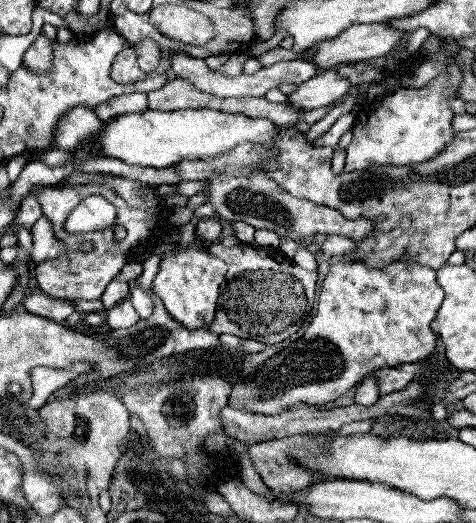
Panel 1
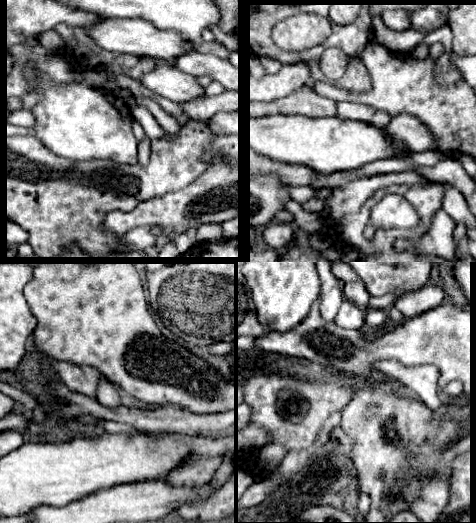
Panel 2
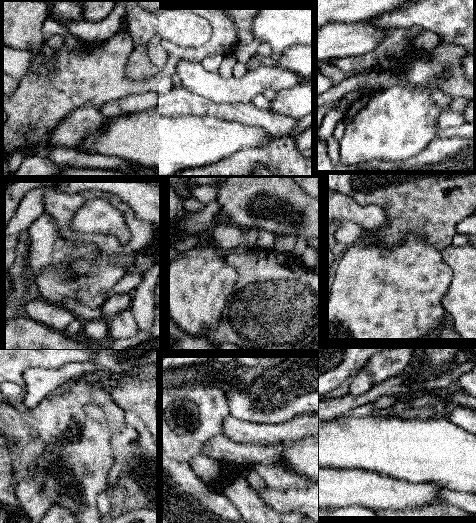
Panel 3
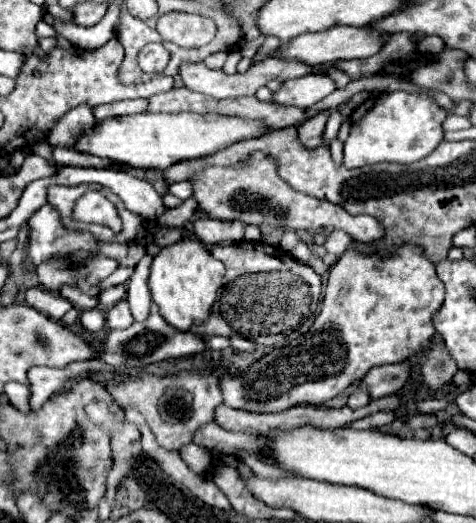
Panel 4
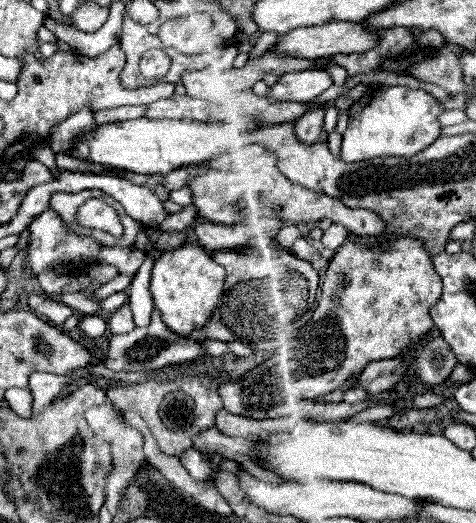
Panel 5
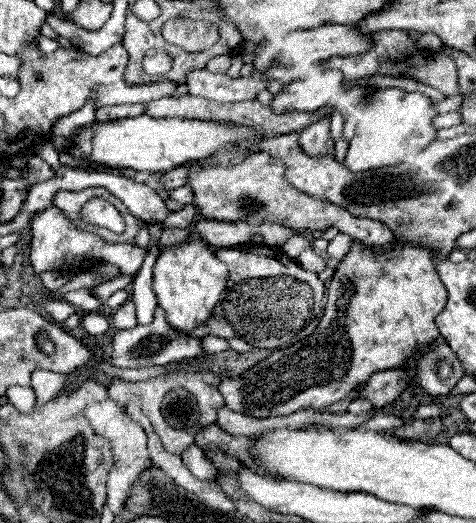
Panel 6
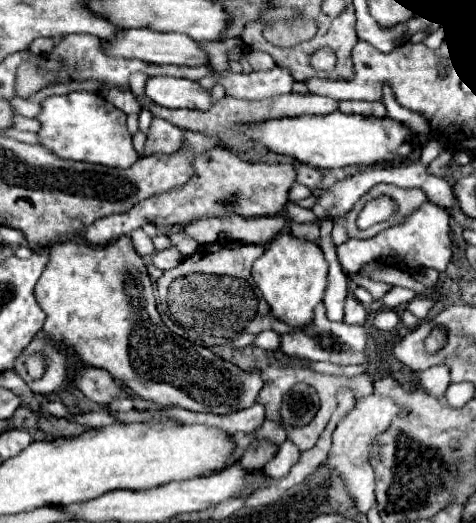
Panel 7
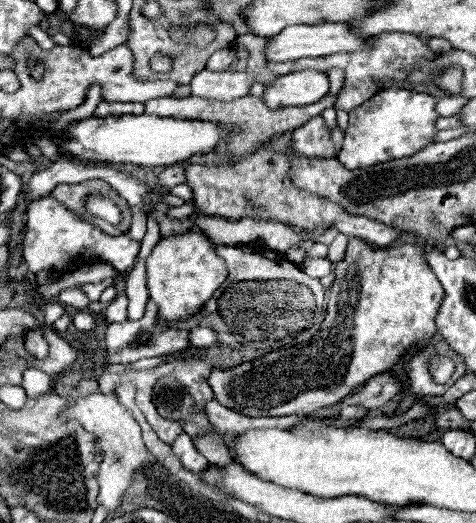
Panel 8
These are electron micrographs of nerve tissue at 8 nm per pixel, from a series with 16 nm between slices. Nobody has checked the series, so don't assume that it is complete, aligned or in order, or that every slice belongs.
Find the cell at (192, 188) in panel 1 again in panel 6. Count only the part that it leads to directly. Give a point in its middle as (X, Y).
(185, 195)

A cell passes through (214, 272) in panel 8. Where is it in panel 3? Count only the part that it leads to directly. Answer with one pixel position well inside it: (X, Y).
(198, 285)

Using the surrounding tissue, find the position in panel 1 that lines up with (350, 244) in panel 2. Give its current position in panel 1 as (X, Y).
(140, 241)

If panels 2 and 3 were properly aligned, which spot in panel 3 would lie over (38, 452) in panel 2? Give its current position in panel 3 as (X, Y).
(435, 428)

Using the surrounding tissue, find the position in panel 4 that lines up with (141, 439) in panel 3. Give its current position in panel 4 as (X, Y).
(141, 438)

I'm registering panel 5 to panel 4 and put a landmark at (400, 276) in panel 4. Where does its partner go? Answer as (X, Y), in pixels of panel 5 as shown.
(398, 270)

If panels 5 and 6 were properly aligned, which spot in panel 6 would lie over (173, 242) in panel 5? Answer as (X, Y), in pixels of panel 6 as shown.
(175, 239)

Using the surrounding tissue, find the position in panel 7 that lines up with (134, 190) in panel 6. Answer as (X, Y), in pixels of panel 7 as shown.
(345, 187)

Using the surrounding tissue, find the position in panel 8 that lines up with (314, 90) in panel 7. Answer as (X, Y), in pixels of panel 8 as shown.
(170, 92)

